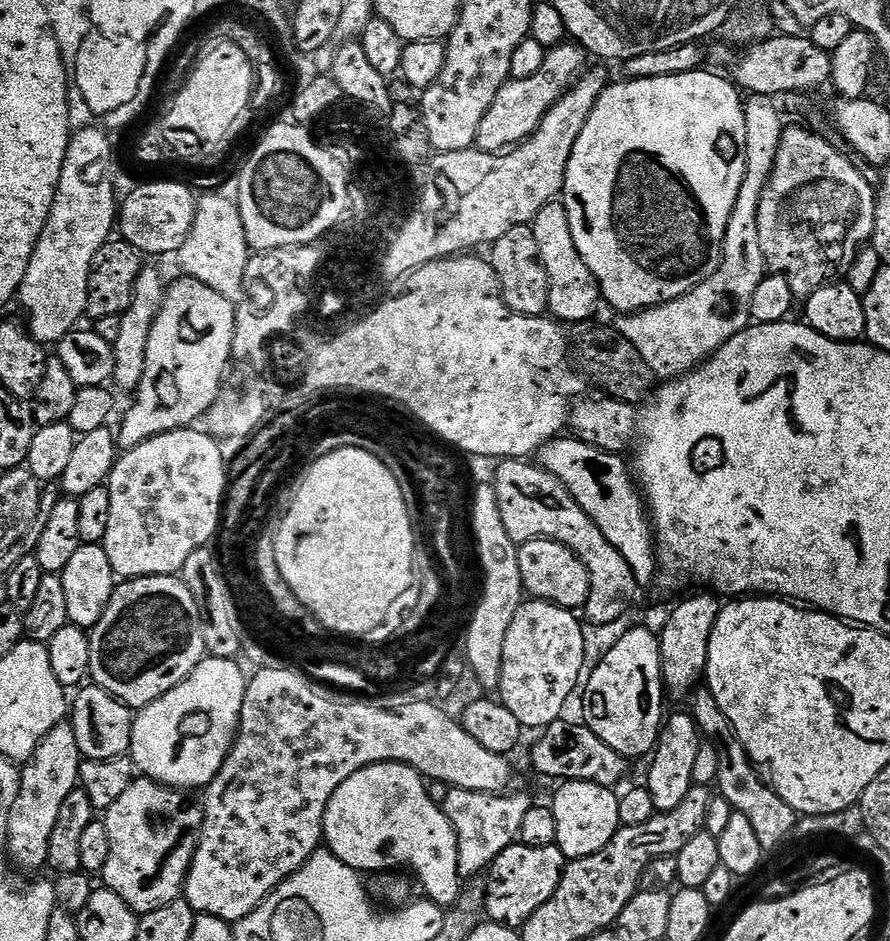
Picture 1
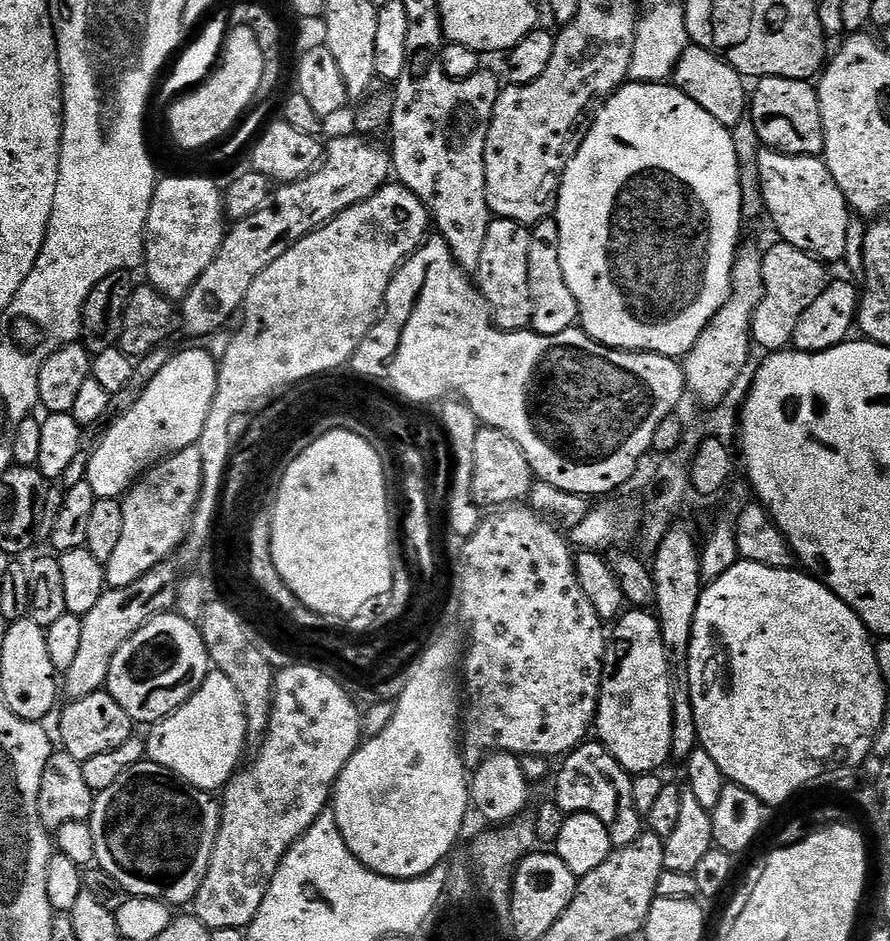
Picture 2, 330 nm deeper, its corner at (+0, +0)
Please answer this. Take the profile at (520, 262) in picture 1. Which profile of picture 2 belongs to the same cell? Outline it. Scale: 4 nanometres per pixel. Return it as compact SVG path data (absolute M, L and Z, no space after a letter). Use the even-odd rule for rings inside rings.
M492 218L488 221L486 242L474 273L474 283L488 303L488 311L497 328L503 332L523 332L531 329L528 316L530 298L530 234L531 227L513 220Z

